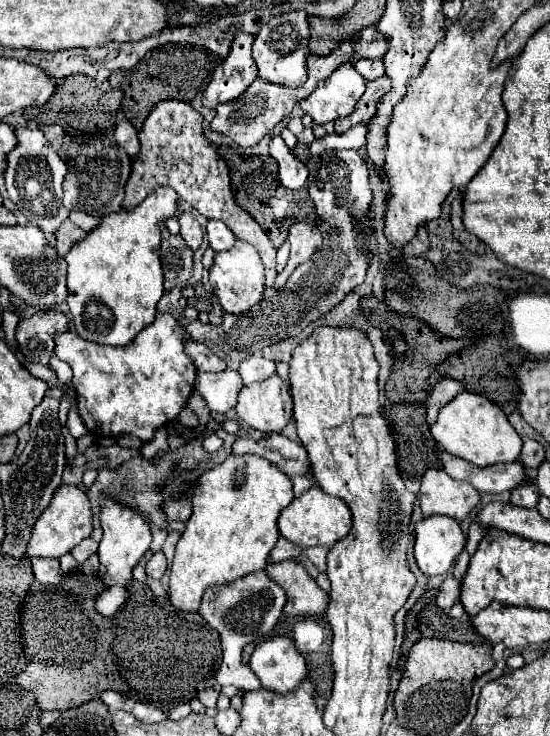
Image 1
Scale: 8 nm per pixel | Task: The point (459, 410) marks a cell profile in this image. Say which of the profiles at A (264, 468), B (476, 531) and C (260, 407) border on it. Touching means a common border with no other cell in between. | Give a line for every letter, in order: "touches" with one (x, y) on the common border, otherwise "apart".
A: apart
B: apart
C: apart

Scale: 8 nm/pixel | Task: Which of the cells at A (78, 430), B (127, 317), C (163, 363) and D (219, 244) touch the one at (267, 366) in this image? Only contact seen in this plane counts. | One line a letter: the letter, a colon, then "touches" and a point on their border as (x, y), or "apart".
A: apart
B: apart
C: apart
D: apart

